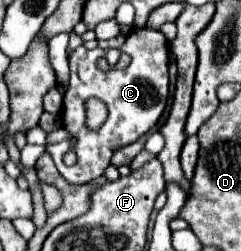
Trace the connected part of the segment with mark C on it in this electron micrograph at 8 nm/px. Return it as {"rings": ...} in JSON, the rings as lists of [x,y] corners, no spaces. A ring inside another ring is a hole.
{"rings":[[[135,28],[127,36],[125,44],[121,48],[95,48],[87,50],[85,46],[79,46],[71,58],[71,78],[69,86],[63,96],[63,110],[61,110],[61,124],[69,132],[71,138],[75,138],[75,152],[79,156],[75,166],[65,166],[63,164],[63,154],[71,148],[71,140],[63,140],[59,144],[47,146],[47,152],[53,156],[53,162],[59,170],[59,174],[71,182],[71,184],[87,184],[93,178],[105,174],[105,170],[111,166],[113,152],[135,142],[139,136],[143,136],[149,128],[153,128],[159,120],[159,116],[165,110],[167,104],[167,94],[169,94],[169,44],[163,32],[153,30],[153,28]],[[121,54],[131,56],[131,64],[123,70],[115,68],[119,62]],[[99,58],[105,58],[109,64],[109,70],[101,70],[97,66]],[[87,98],[99,98],[107,104],[109,116],[105,124],[97,130],[91,132],[85,126],[85,108],[83,102]]]}

